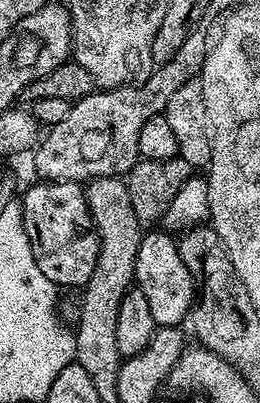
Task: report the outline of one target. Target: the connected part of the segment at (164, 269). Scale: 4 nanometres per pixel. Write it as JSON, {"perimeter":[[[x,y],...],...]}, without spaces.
{"perimeter":[[[144,233],[141,248],[137,248],[135,282],[138,290],[145,292],[145,301],[153,312],[156,327],[179,326],[188,321],[197,301],[197,278],[181,258],[176,239],[170,233],[162,233]]]}

